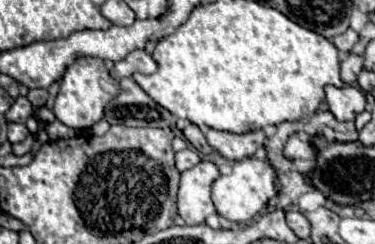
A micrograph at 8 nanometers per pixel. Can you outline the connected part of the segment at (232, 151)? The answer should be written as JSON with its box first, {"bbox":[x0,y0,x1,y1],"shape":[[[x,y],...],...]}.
{"bbox":[205,129,265,161],"shape":[[[205,129],[207,143],[221,153],[227,159],[241,161],[247,155],[253,155],[265,141],[265,133],[261,129],[249,131],[249,133],[229,133],[229,131],[217,131],[217,129]]]}

